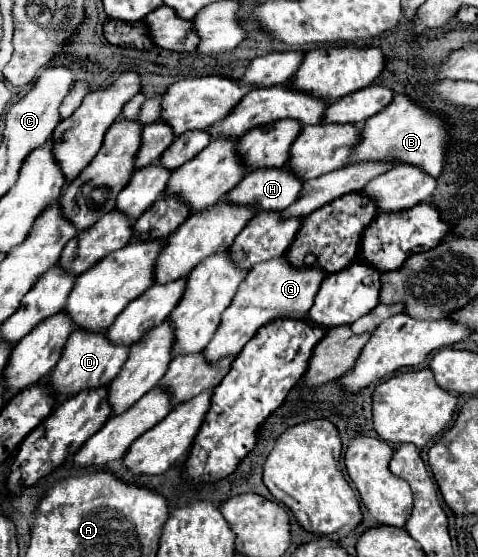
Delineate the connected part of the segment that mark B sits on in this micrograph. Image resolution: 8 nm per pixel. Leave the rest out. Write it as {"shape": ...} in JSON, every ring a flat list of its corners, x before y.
{"shape":[[397,94,387,108,383,108,365,122,359,142,355,144,347,164,387,160,391,164,413,164,419,166,423,172,429,172,429,176,439,176,445,164,447,144,449,128,445,126,443,118,417,106,405,94]]}

